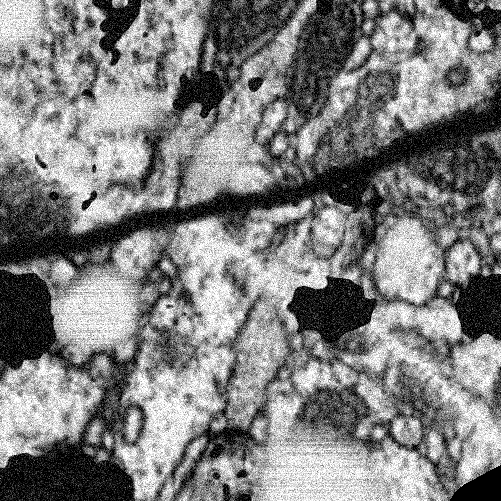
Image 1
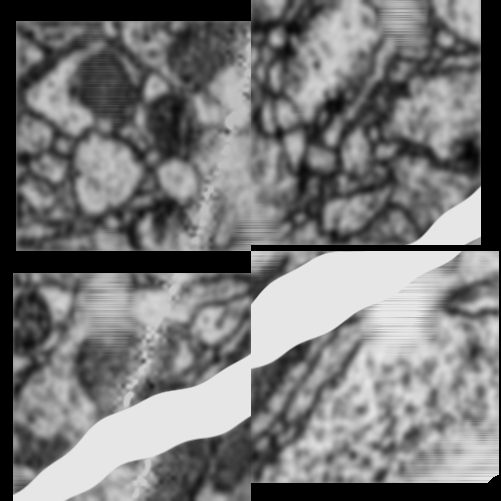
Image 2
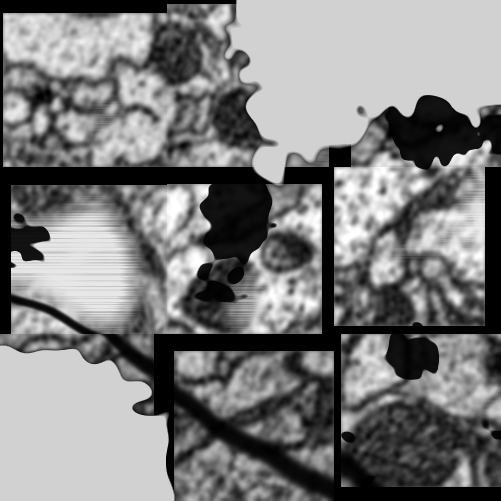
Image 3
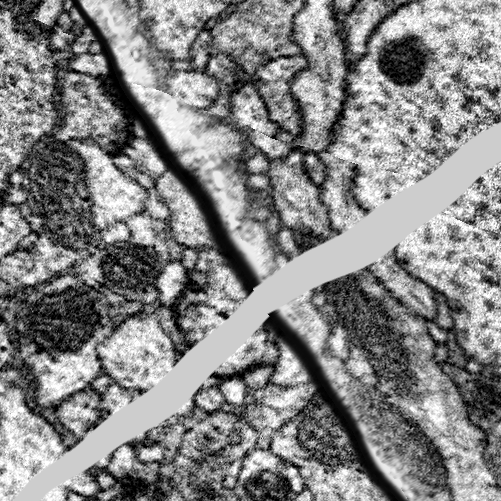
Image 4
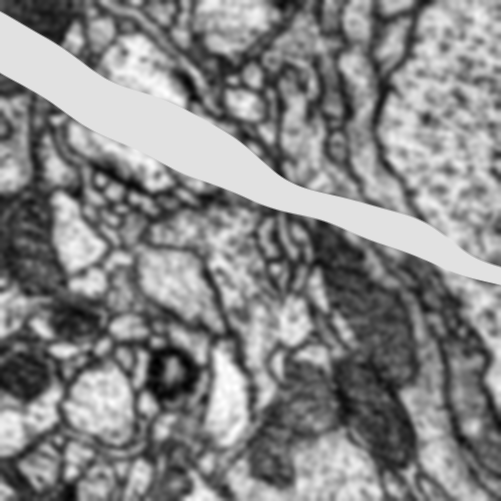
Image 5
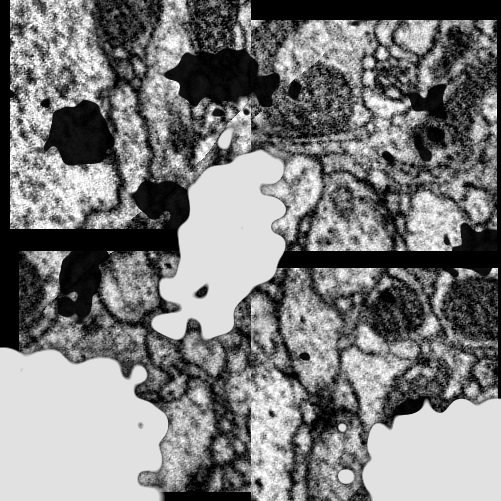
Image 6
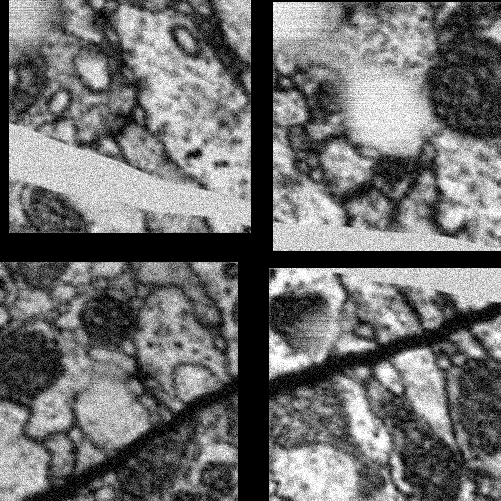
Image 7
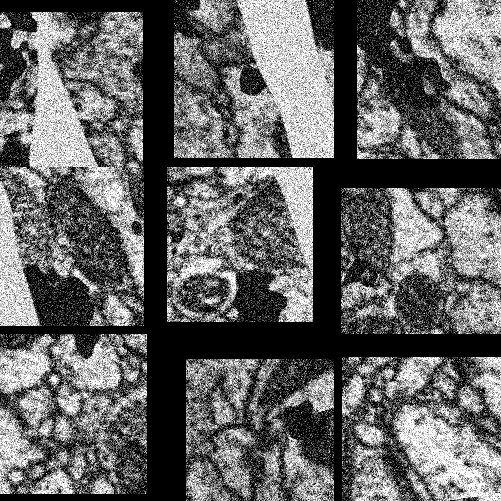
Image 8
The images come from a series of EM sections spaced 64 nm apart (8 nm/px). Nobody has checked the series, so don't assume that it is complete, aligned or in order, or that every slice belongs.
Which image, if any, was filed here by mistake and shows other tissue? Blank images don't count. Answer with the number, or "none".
none

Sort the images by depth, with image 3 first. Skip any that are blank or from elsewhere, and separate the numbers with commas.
3, 7, 1, 6, 8, 4, 2, 5

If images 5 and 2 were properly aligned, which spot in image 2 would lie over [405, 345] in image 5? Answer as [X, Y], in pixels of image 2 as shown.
[241, 476]

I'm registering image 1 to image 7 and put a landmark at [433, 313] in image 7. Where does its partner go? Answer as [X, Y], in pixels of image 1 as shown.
[172, 141]

